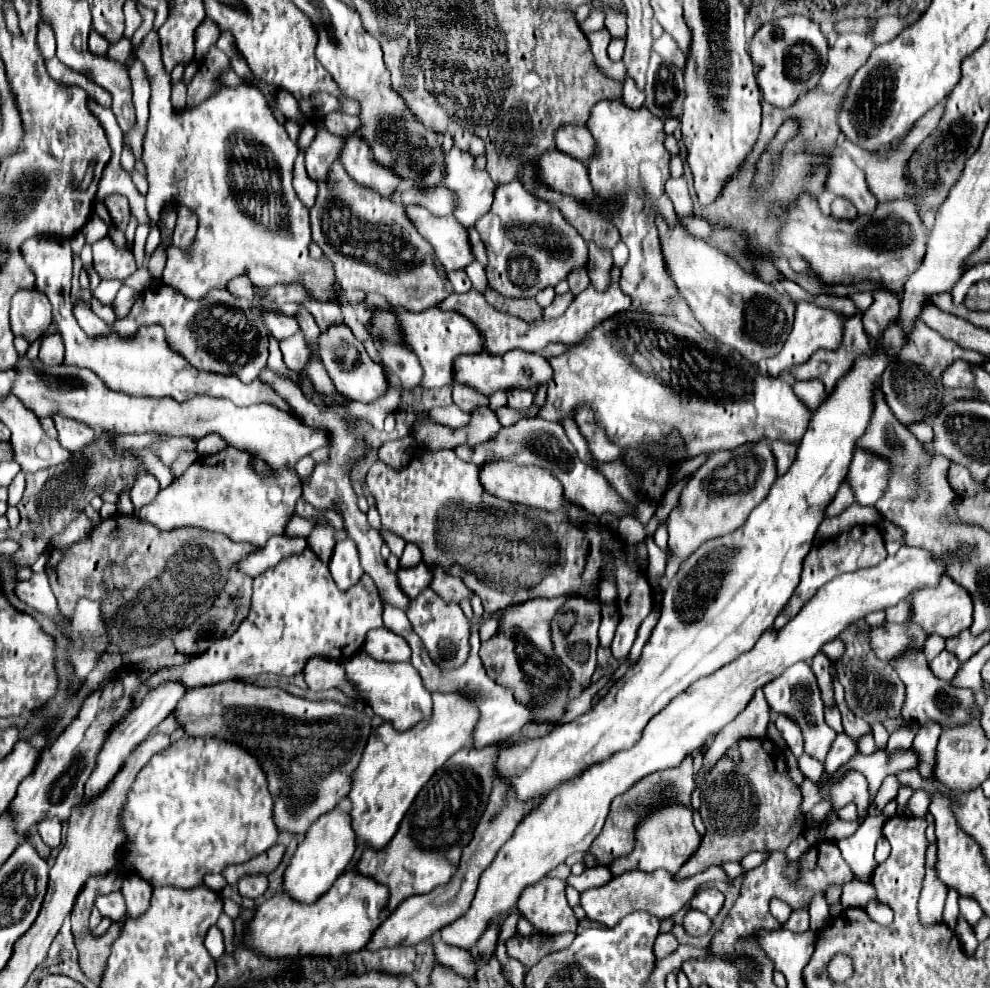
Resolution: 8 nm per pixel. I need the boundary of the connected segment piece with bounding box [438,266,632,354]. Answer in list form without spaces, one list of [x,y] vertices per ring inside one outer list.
[[[612,268],[612,282],[606,286],[606,290],[596,290],[592,284],[580,292],[570,308],[558,316],[558,318],[552,318],[552,320],[538,320],[536,326],[532,328],[526,320],[518,318],[518,316],[512,316],[512,314],[502,314],[498,312],[496,308],[492,308],[484,296],[474,288],[474,290],[468,290],[468,294],[450,294],[444,302],[440,302],[440,310],[456,310],[460,314],[464,314],[466,318],[470,318],[478,328],[480,332],[484,334],[484,348],[490,352],[490,354],[504,354],[508,350],[514,350],[514,348],[522,348],[526,352],[542,352],[542,348],[548,344],[548,342],[580,342],[588,332],[590,328],[608,318],[608,316],[614,316],[618,312],[624,312],[632,306],[632,298],[628,298],[628,294],[624,294],[620,290],[620,268]]]

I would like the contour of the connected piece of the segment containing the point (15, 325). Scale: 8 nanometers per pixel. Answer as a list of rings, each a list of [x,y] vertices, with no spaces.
[[[37,288],[17,292],[12,298],[10,322],[14,336],[24,336],[28,342],[40,338],[52,322],[52,306],[46,295]]]

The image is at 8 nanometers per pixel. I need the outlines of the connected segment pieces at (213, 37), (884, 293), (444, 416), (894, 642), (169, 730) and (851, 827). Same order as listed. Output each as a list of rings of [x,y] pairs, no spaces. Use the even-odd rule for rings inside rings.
[[[206,18],[202,22],[202,26],[196,30],[196,62],[202,64],[210,46],[216,44],[220,36],[220,28],[216,28],[216,22],[212,22],[212,18]]]
[[[886,288],[874,290],[874,302],[872,302],[872,306],[862,312],[864,330],[866,330],[874,340],[880,338],[880,334],[884,332],[884,328],[888,328],[888,326],[896,320],[898,304],[900,304],[898,294],[886,290]]]
[[[456,404],[452,406],[446,406],[446,408],[434,408],[428,412],[428,418],[438,422],[438,424],[446,424],[450,428],[462,428],[468,424],[468,414],[462,412]]]
[[[884,624],[876,626],[870,632],[870,644],[876,652],[876,656],[882,662],[892,662],[892,658],[900,658],[910,642],[916,642],[916,646],[922,646],[926,642],[926,634],[920,634],[920,630],[908,630],[906,624]]]
[[[172,713],[155,728],[155,733],[163,732],[171,735],[179,726],[180,722],[176,720],[176,716],[174,716],[174,713]]]
[[[858,818],[853,821],[843,821],[838,819],[836,822],[833,822],[828,826],[825,832],[825,838],[828,840],[834,839],[835,841],[839,841],[842,838],[846,838],[854,834],[860,825],[861,822]]]

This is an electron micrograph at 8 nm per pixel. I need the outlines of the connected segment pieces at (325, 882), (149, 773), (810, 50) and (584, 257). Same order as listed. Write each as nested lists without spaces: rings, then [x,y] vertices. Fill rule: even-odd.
[[[334,808],[332,812],[318,818],[306,832],[306,838],[298,844],[284,872],[282,886],[280,886],[282,892],[288,894],[292,900],[298,900],[304,904],[316,902],[334,884],[334,880],[344,872],[354,850],[356,850],[356,834],[350,826],[350,816]]]
[[[182,736],[164,752],[152,756],[128,792],[124,830],[128,838],[126,858],[122,860],[124,870],[148,880],[154,888],[198,886],[204,874],[220,874],[228,864],[248,862],[278,840],[278,828],[272,820],[272,798],[256,758],[234,742],[206,736]]]
[[[788,16],[780,20],[780,26],[768,22],[756,30],[750,42],[750,56],[756,72],[758,86],[766,102],[788,108],[796,102],[802,90],[812,90],[822,76],[826,64],[828,42],[820,32],[820,26],[804,16]],[[796,46],[796,50],[790,50]]]
[[[518,180],[502,184],[494,192],[492,208],[474,226],[486,246],[486,278],[502,296],[534,298],[542,288],[556,286],[572,268],[588,262],[588,244],[566,222],[560,210],[534,194]]]

